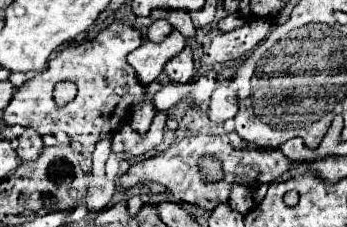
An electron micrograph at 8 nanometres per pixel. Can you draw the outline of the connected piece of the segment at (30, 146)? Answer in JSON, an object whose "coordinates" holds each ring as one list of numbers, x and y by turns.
{"coordinates":[[26,129,20,137,18,137,18,147,16,153,22,161,36,161,42,153,42,137,34,131,34,129]]}

